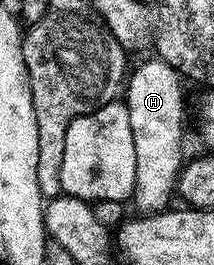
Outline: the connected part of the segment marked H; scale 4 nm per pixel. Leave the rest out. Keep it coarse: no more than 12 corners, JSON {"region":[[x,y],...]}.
{"region":[[159,60],[126,78],[141,215],[169,209],[184,86]]}

